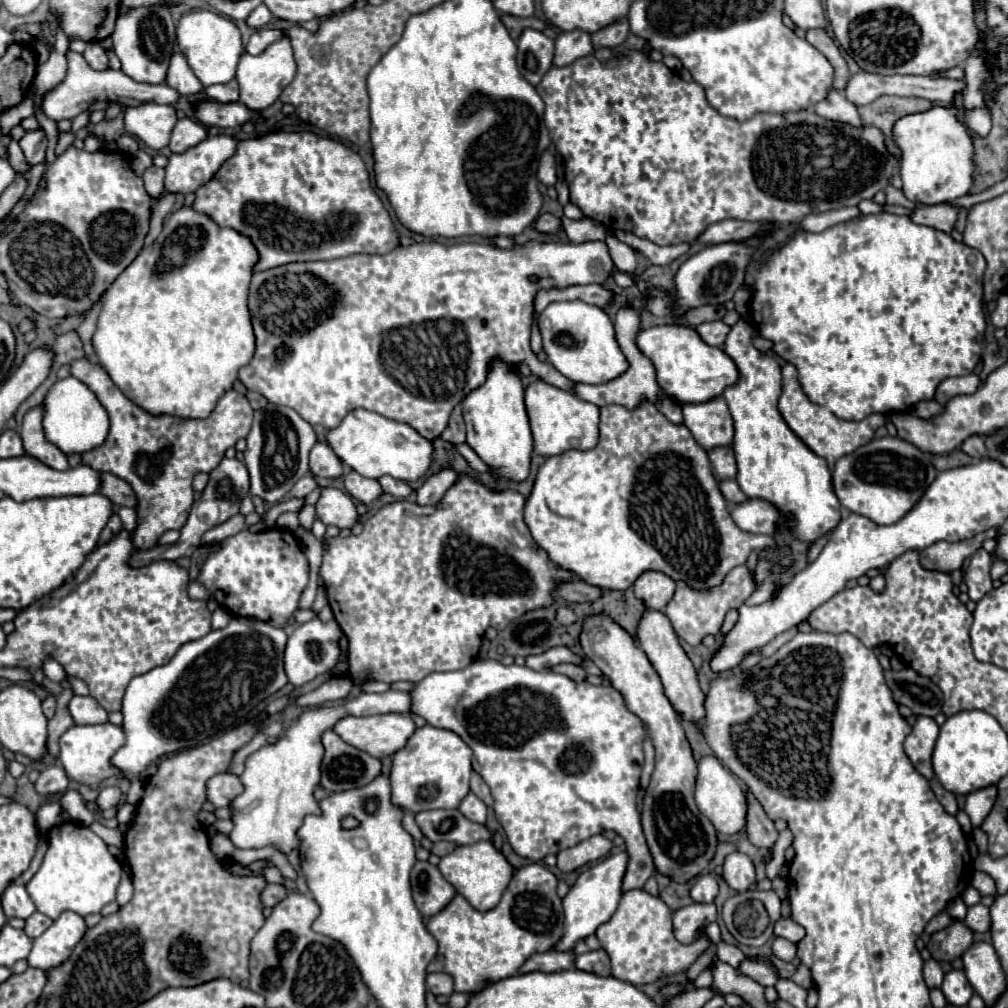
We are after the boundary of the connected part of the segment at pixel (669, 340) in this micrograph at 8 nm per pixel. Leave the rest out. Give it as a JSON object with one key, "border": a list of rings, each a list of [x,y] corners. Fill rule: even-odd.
{"border":[[[664,324],[640,330],[636,344],[640,352],[652,360],[660,388],[680,404],[700,404],[722,396],[724,388],[738,382],[734,360],[722,350],[702,342],[698,332],[680,324]]]}

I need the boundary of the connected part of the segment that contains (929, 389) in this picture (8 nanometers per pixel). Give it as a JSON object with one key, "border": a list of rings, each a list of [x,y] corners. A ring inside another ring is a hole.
{"border":[[[880,212],[876,216],[858,216],[850,222],[836,224],[832,228],[826,228],[820,234],[798,230],[780,250],[768,256],[764,264],[750,262],[744,276],[744,286],[750,290],[750,314],[752,322],[758,330],[758,334],[772,342],[772,350],[784,358],[786,362],[794,364],[798,370],[798,382],[806,396],[814,404],[822,404],[842,420],[864,420],[870,414],[890,414],[890,412],[908,412],[914,408],[914,404],[922,400],[932,400],[938,384],[952,376],[964,376],[974,370],[974,366],[980,360],[984,330],[986,330],[986,318],[982,310],[982,276],[986,270],[984,256],[966,246],[964,242],[956,242],[950,234],[914,224],[910,216],[896,216],[890,212]]]}

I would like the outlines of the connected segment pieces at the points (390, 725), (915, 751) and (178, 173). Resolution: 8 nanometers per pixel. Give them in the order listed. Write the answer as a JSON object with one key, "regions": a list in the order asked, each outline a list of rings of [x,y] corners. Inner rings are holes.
{"regions":[[[[410,712],[348,716],[334,726],[334,732],[348,744],[368,752],[374,758],[386,758],[406,746],[416,724]]],[[[918,716],[916,724],[912,726],[910,736],[904,740],[904,750],[908,754],[908,758],[912,760],[914,768],[924,776],[924,778],[932,778],[932,750],[938,738],[938,724],[934,722],[934,718],[930,716]]],[[[210,136],[198,146],[186,150],[184,154],[172,154],[166,166],[166,192],[196,192],[202,184],[206,184],[214,172],[236,152],[236,140],[230,136]]]]}

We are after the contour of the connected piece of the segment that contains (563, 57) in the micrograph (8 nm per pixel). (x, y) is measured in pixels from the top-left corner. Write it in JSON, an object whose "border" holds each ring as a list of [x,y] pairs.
{"border":[[[570,30],[562,32],[556,38],[556,56],[554,56],[554,66],[568,66],[574,60],[588,56],[594,52],[590,34],[584,30]]]}

